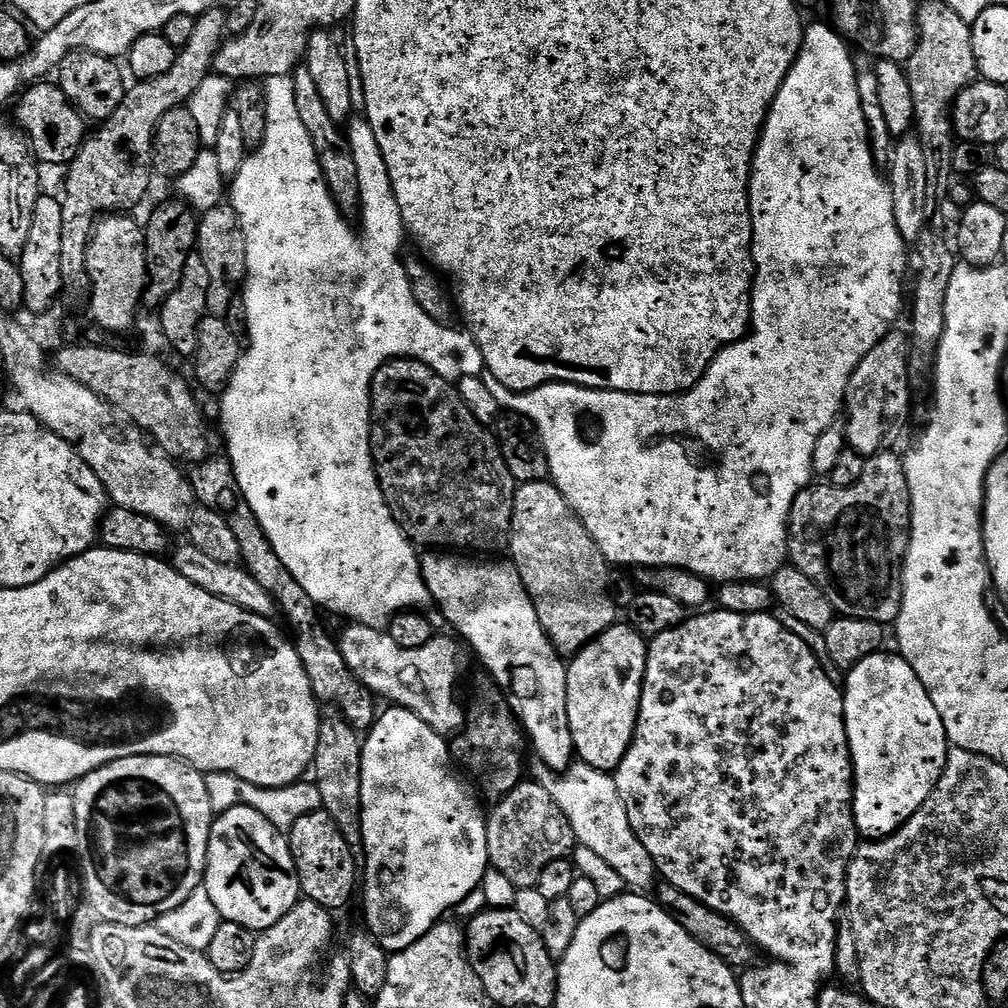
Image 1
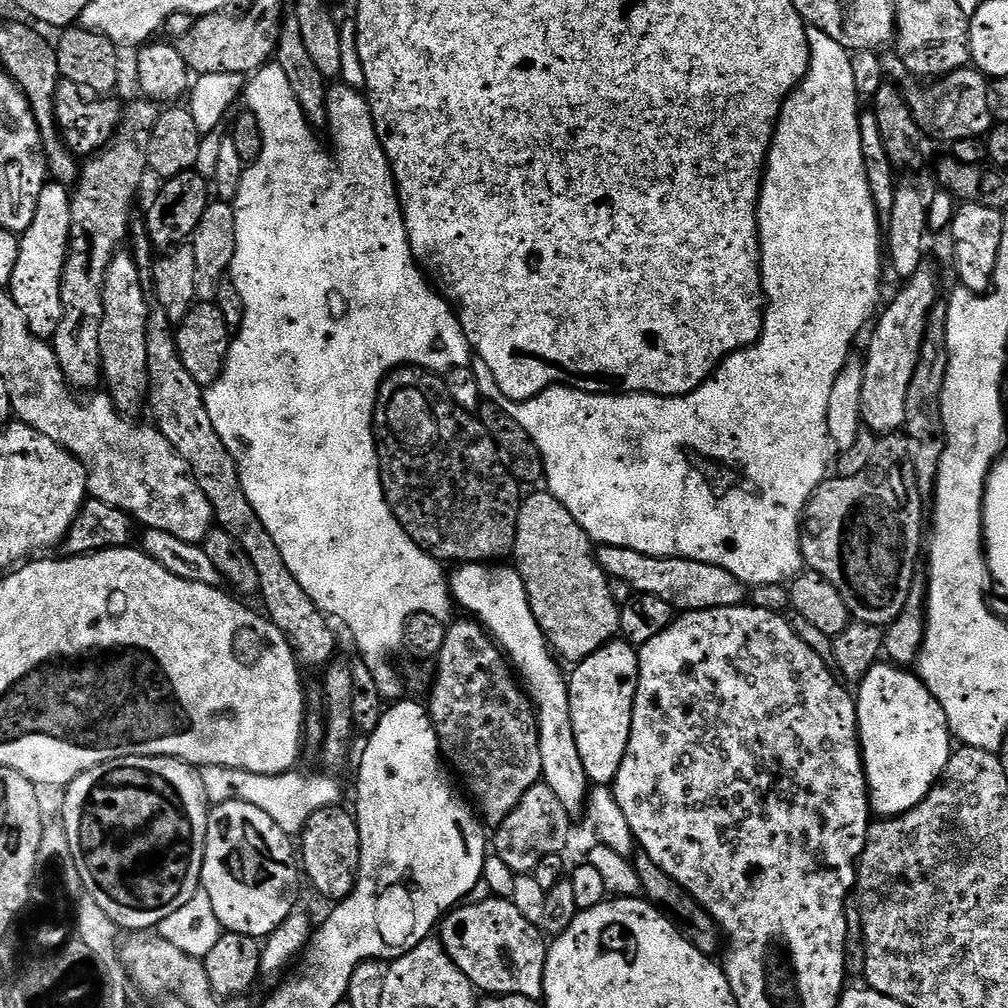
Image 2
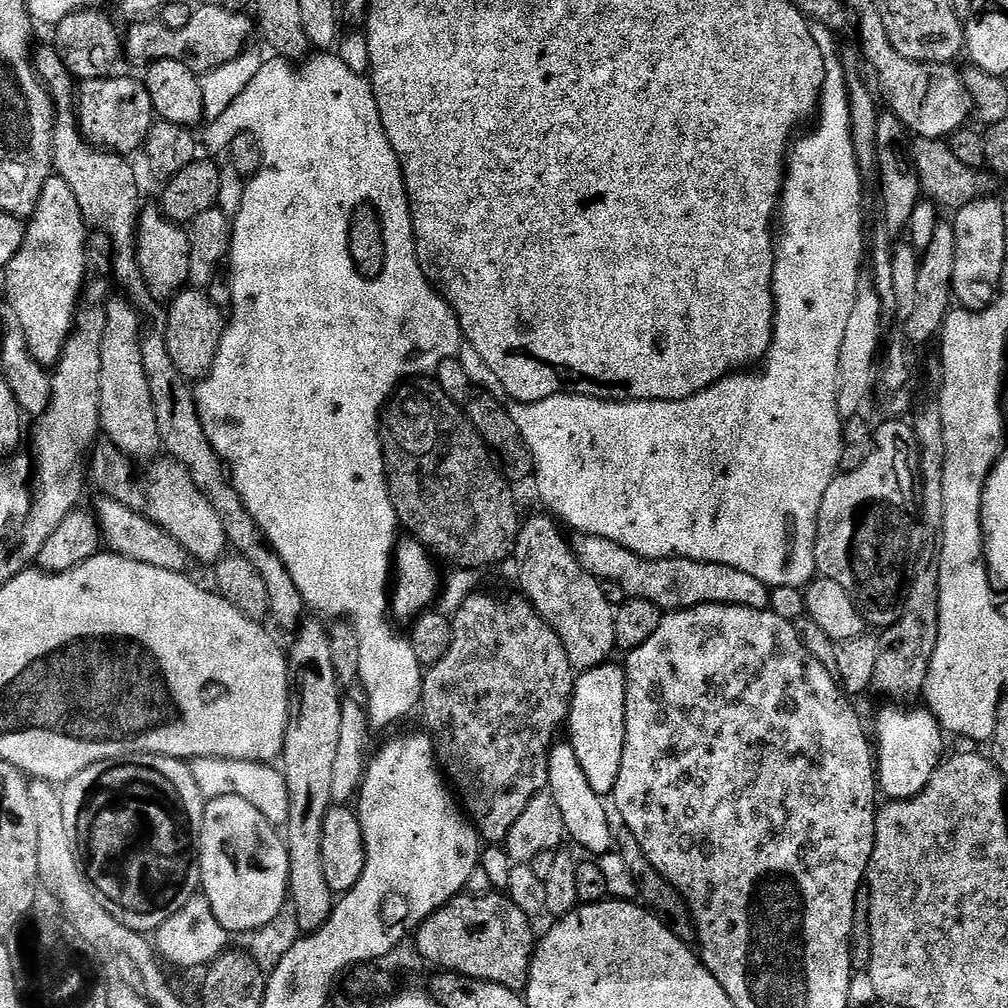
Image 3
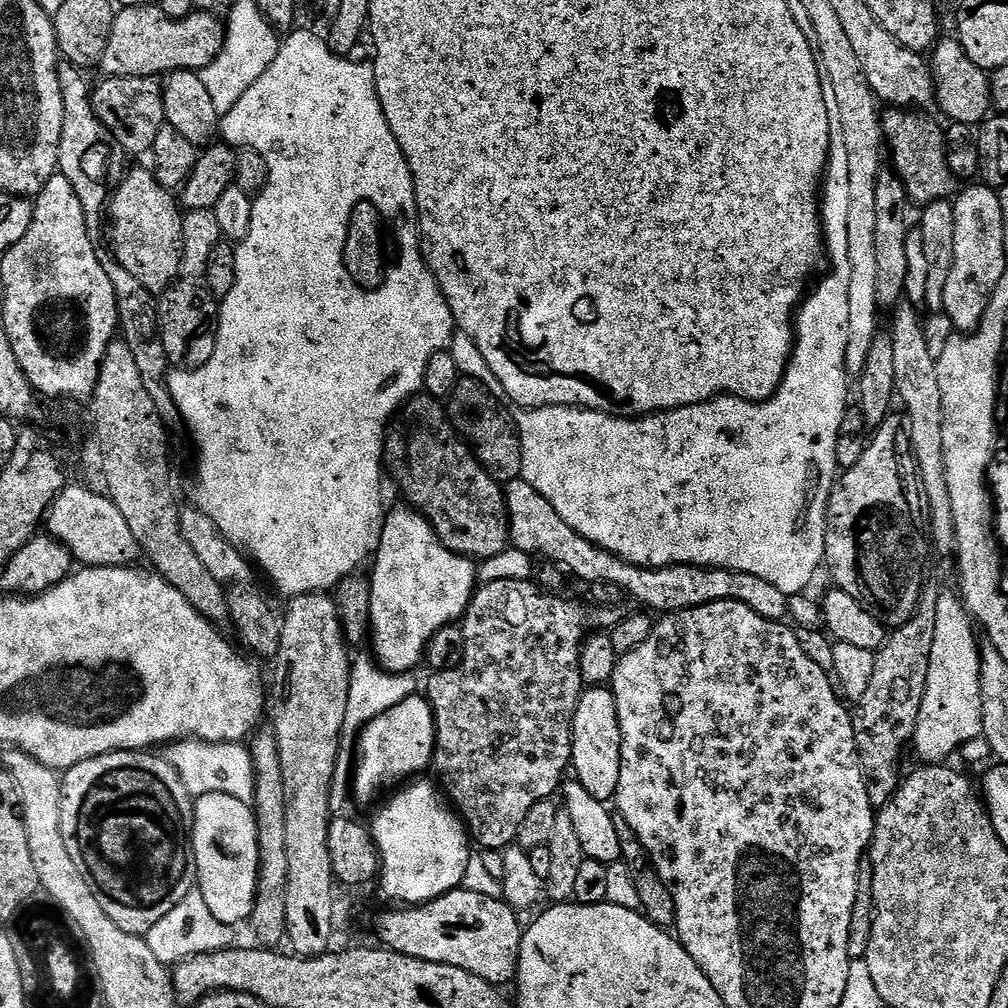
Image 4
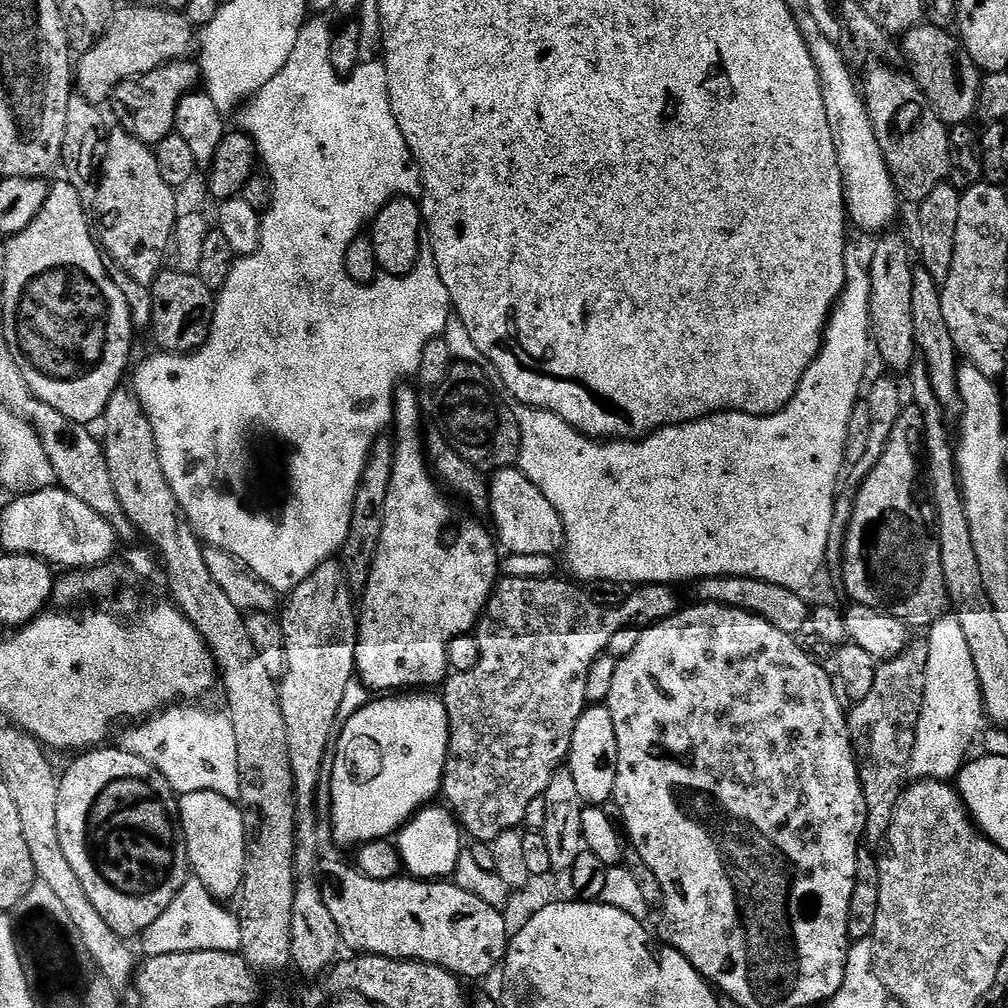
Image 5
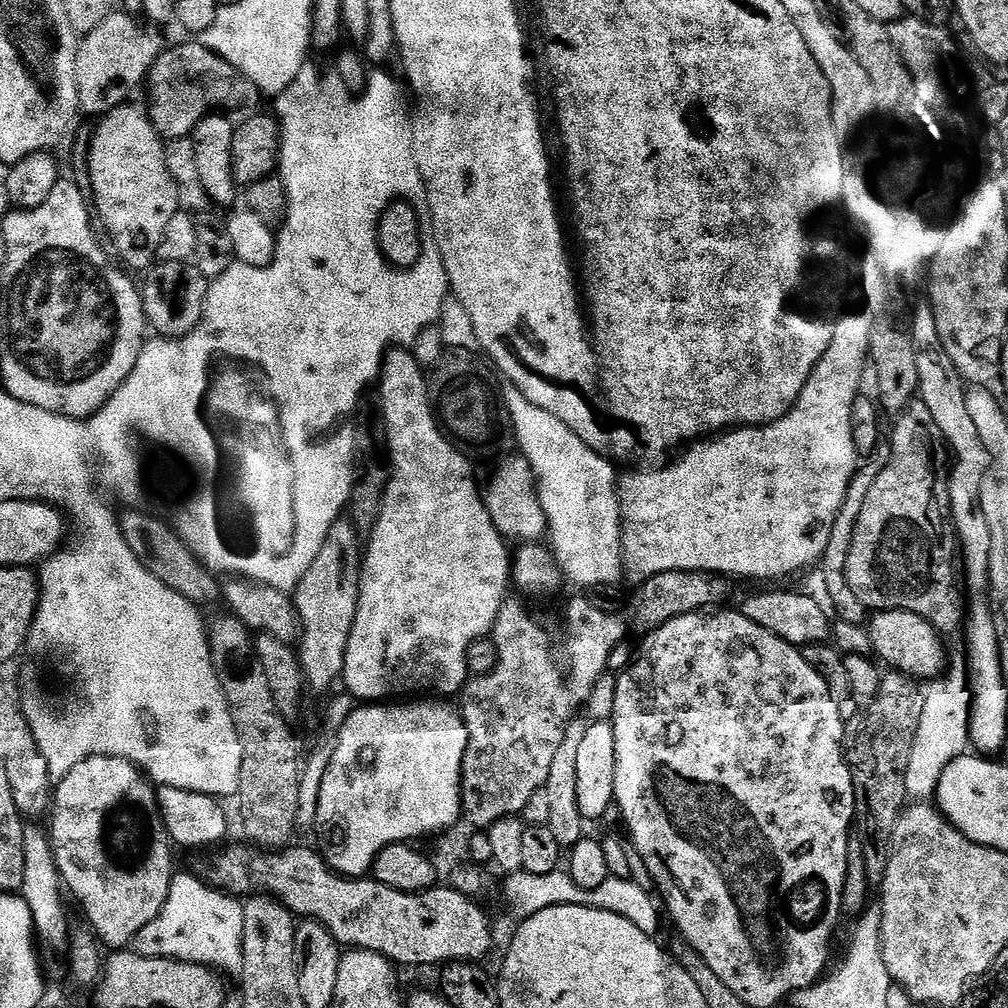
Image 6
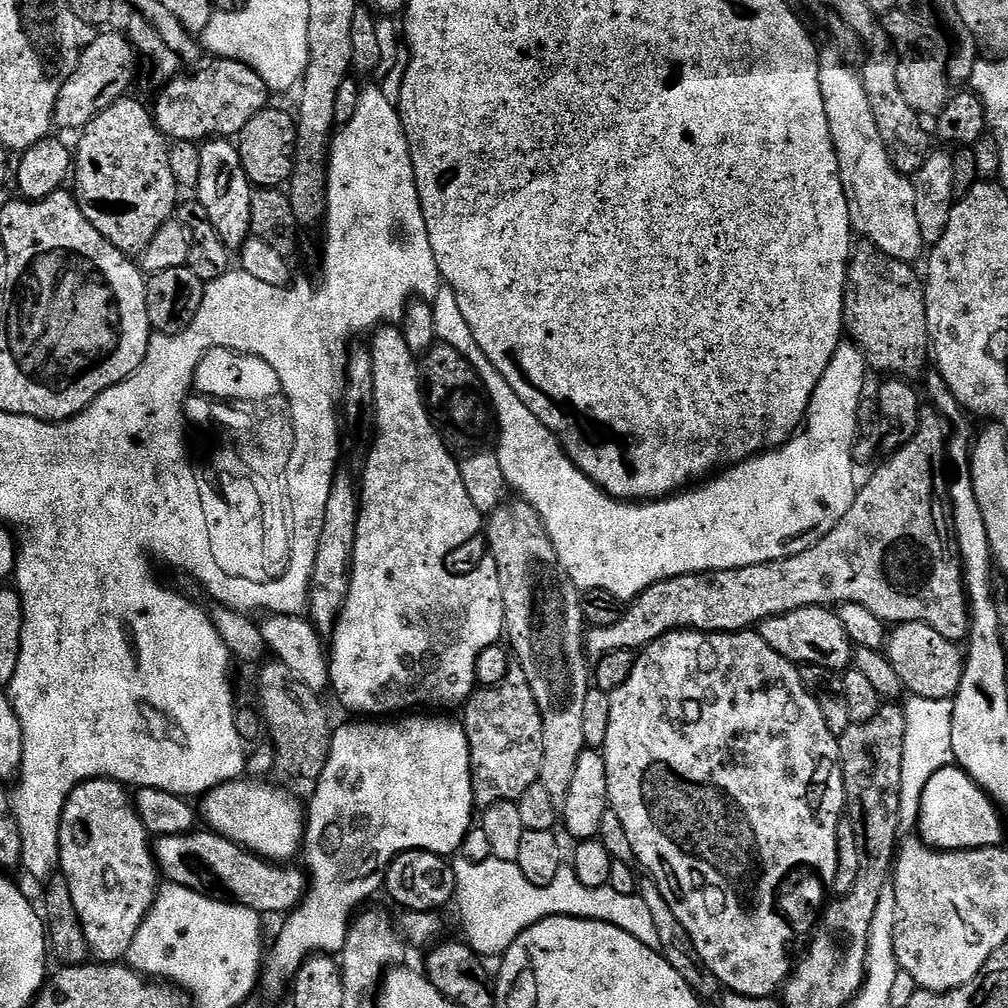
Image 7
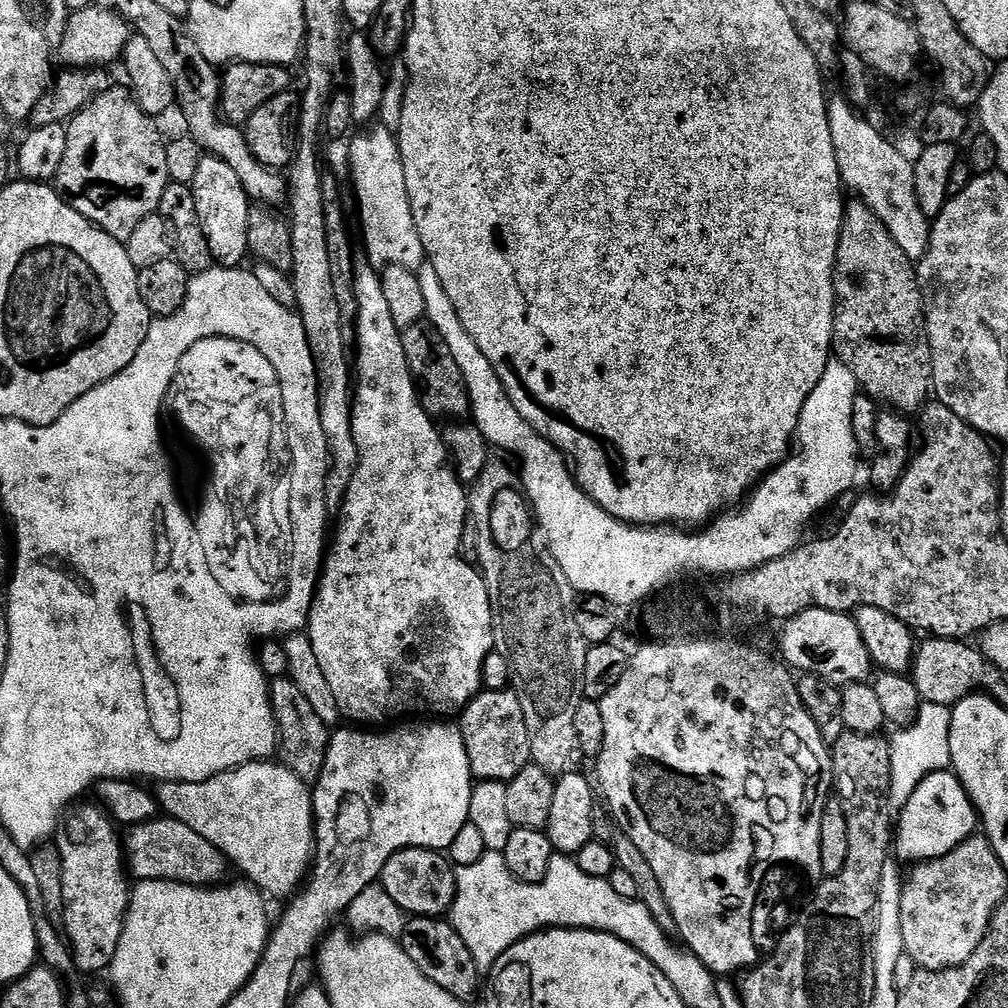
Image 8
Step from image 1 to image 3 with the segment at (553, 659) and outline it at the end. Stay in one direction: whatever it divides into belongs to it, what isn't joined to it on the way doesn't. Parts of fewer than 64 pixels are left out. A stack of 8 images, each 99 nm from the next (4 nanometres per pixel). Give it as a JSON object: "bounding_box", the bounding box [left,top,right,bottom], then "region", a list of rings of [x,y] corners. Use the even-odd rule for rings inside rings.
{"bounding_box":[548,742,614,858],"region":[[[557,742],[548,753],[548,786],[554,802],[562,810],[562,822],[569,841],[573,840],[580,848],[585,848],[592,858],[605,856],[614,848],[614,828],[608,817],[605,797],[594,794],[586,773],[578,763],[578,754],[574,754],[574,746],[570,742]]]}

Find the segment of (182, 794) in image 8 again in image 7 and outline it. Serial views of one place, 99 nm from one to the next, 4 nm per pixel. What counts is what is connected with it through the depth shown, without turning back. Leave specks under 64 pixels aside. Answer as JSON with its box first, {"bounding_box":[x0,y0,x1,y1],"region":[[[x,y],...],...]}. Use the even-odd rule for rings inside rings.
{"bounding_box":[202,778,306,862],"region":[[[241,778],[230,784],[217,784],[204,800],[202,820],[211,831],[225,836],[235,844],[241,844],[249,852],[273,862],[291,861],[291,856],[301,851],[306,812],[292,796],[280,788],[271,788],[268,782],[253,782]]]}

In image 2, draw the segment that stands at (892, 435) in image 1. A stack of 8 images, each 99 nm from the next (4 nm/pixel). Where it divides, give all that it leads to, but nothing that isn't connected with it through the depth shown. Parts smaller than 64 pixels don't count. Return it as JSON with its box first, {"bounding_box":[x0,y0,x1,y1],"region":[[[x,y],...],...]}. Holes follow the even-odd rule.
{"bounding_box":[862,262,941,434],"region":[[[925,262],[914,270],[914,274],[903,281],[896,300],[888,304],[888,309],[879,313],[875,321],[876,329],[872,332],[872,341],[868,344],[868,356],[863,357],[864,381],[862,382],[862,414],[863,427],[873,434],[896,434],[904,427],[906,418],[906,390],[910,386],[910,378],[914,378],[914,366],[918,366],[918,354],[922,350],[922,338],[928,325],[928,315],[941,297],[940,280],[936,277],[936,268],[932,262]]]}

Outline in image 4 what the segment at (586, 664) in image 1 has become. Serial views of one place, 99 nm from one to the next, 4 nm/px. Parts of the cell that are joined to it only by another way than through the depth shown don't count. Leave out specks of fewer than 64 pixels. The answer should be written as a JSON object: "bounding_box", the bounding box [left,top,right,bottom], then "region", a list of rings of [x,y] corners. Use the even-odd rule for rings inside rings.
{"bounding_box":[572,686,622,802],"region":[[[592,686],[580,697],[572,719],[572,763],[574,779],[586,786],[594,798],[608,802],[618,790],[618,774],[622,770],[622,734],[618,726],[618,710],[611,687]]]}

